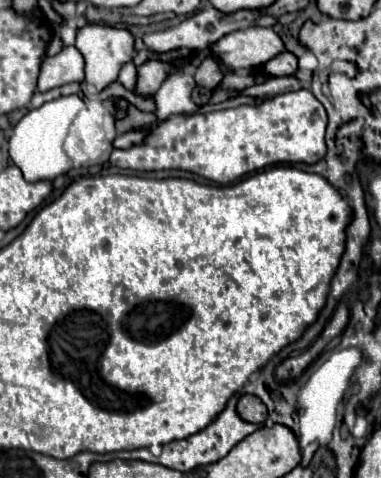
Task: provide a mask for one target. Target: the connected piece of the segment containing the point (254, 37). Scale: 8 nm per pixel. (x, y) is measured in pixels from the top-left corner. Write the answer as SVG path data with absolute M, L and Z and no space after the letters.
M250 26L224 36L212 48L226 68L248 70L262 66L276 54L284 52L284 42L272 28Z

